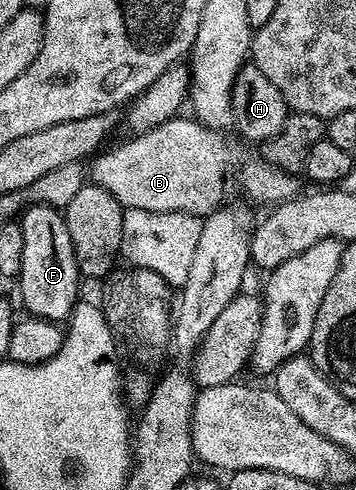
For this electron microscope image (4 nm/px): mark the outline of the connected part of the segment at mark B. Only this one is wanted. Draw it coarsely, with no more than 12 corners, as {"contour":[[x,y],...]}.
{"contour":[[179,116],[95,157],[124,208],[205,216],[238,150]]}

